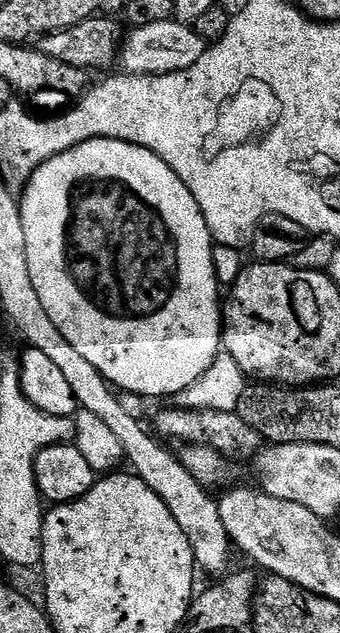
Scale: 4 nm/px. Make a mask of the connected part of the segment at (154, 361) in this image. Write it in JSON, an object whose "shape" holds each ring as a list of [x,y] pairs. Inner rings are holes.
{"shape":[[[94,138],[50,158],[23,185],[24,196],[19,197],[22,230],[26,230],[26,262],[30,262],[30,282],[38,290],[38,299],[46,314],[50,314],[54,326],[62,330],[62,338],[94,366],[121,393],[133,392],[136,396],[168,396],[175,398],[186,386],[194,386],[214,362],[222,350],[222,288],[216,283],[212,250],[212,231],[206,226],[206,218],[194,202],[194,194],[186,190],[186,182],[150,150],[134,146],[125,140]]]}

